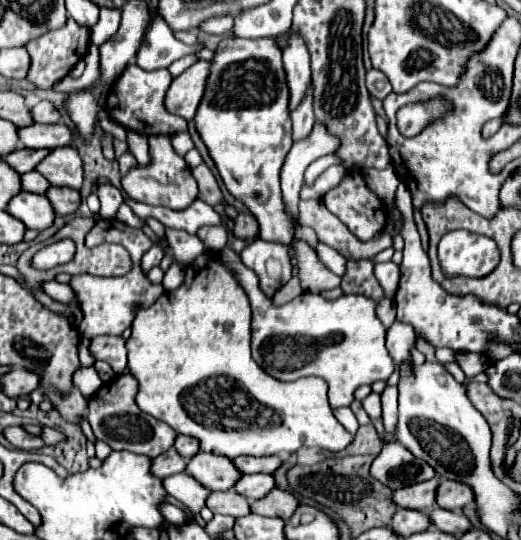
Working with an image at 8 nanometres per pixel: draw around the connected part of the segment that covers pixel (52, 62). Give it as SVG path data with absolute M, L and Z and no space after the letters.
M68 17L62 29L44 33L44 37L36 37L34 41L28 41L24 45L26 51L30 51L30 69L26 79L34 83L38 89L52 89L56 81L64 79L74 69L74 65L84 58L88 45L90 45L90 29L78 25L72 17Z

